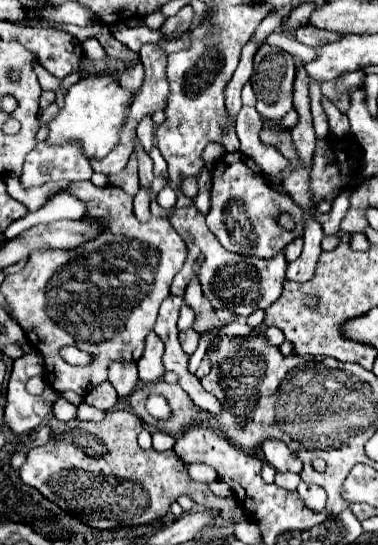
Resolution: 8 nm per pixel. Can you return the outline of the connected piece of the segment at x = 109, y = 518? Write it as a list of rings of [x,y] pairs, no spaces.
[[[108,411],[100,423],[80,419],[64,423],[50,417],[48,427],[60,431],[52,437],[60,441],[32,449],[20,467],[20,477],[46,499],[94,529],[132,527],[162,519],[180,495],[188,495],[202,507],[224,511],[224,515],[230,515],[230,509],[236,505],[234,499],[220,499],[208,485],[192,481],[186,463],[176,459],[174,451],[158,453],[154,449],[140,449],[136,443],[140,419],[130,411]]]

